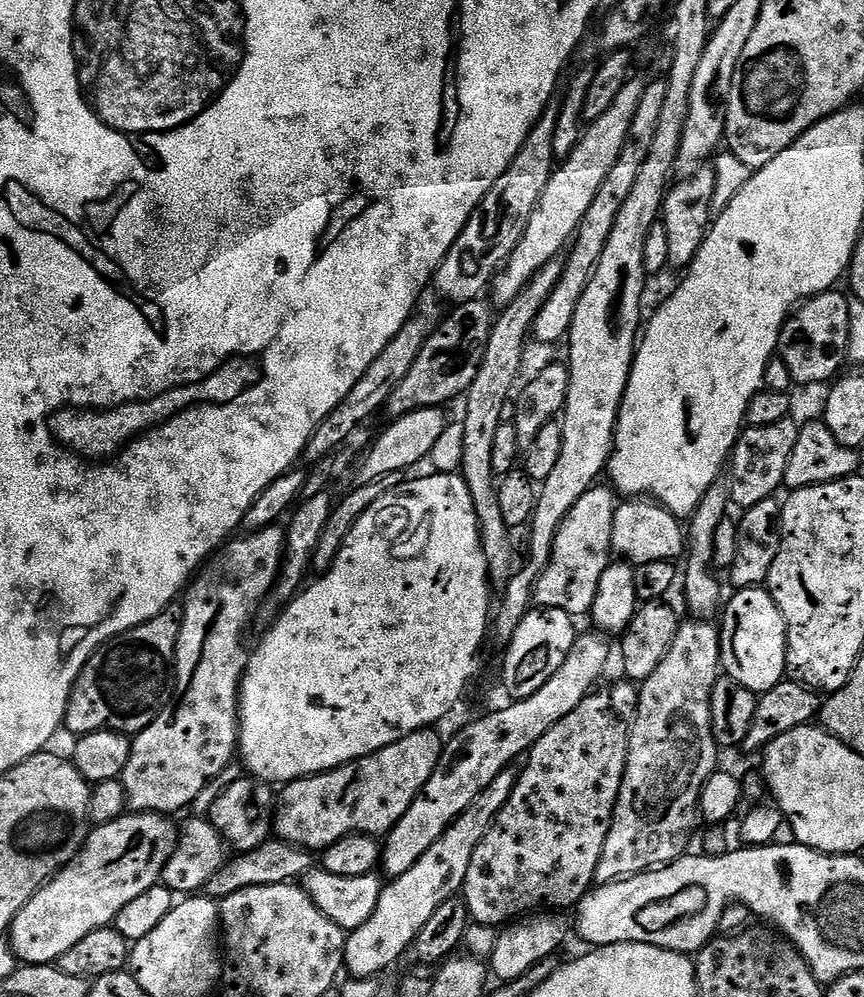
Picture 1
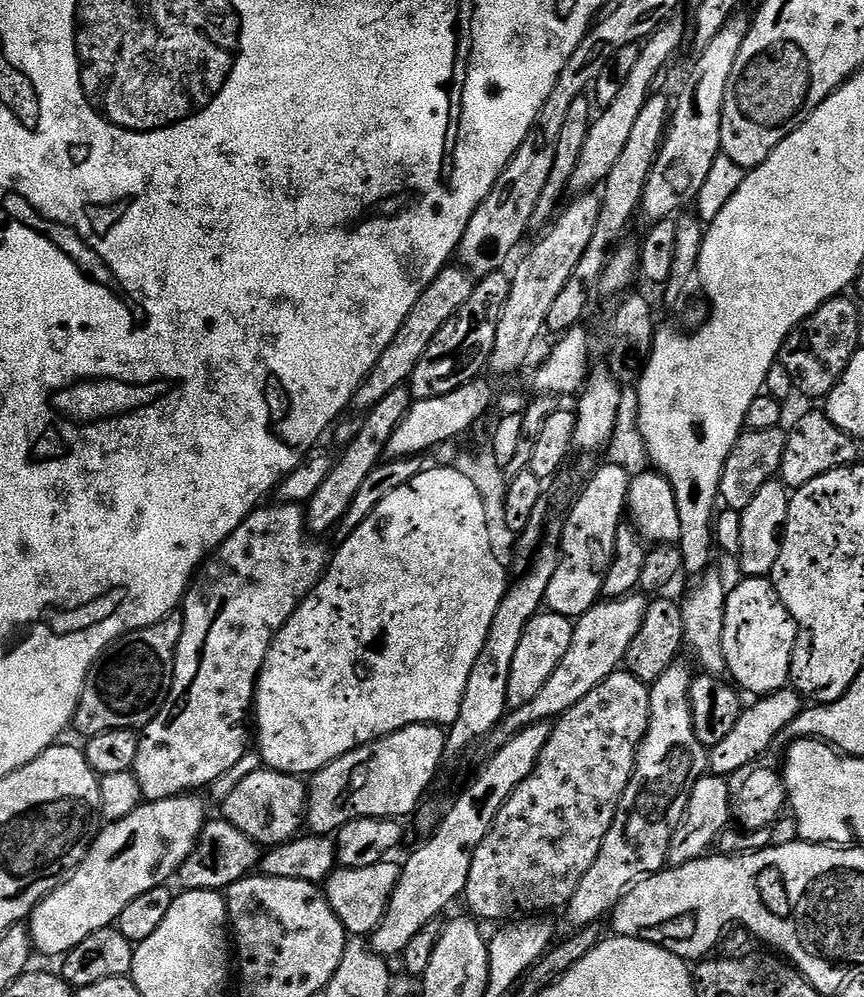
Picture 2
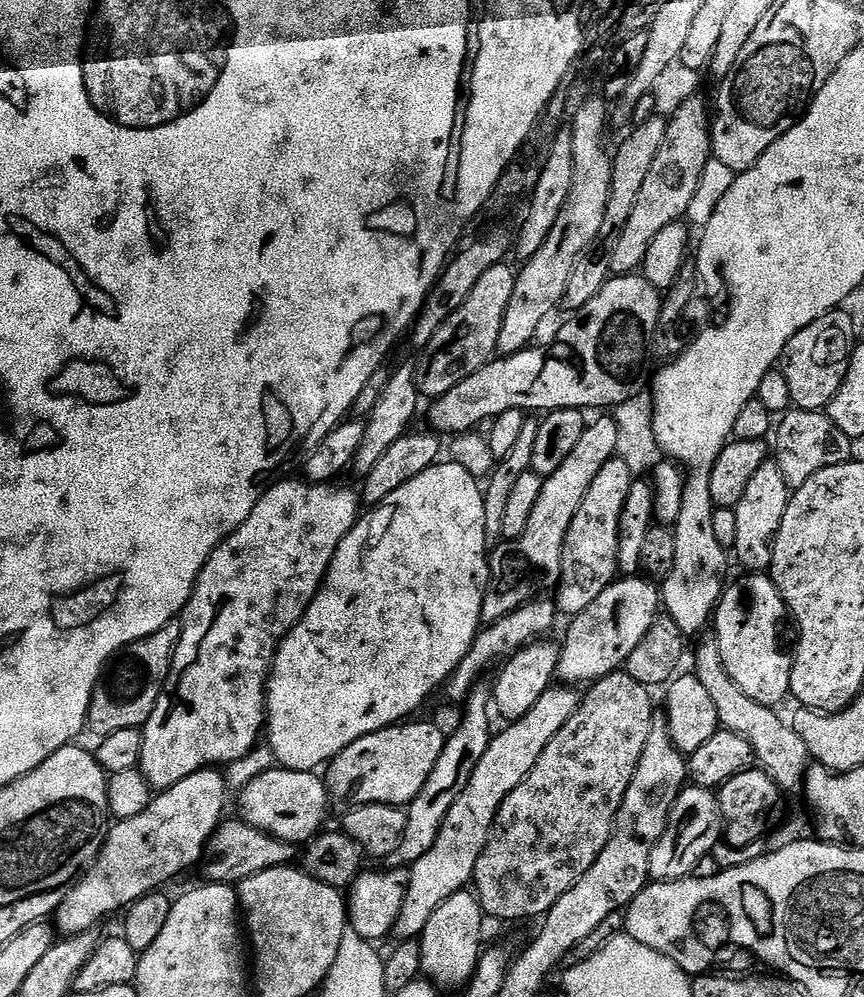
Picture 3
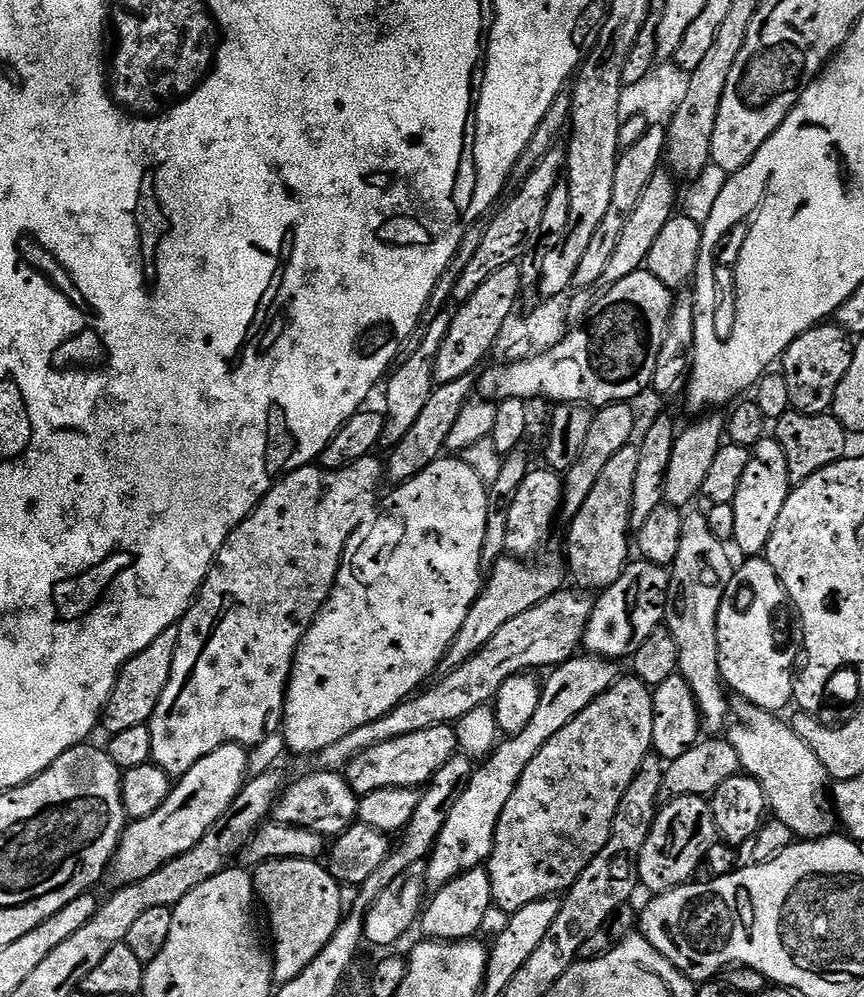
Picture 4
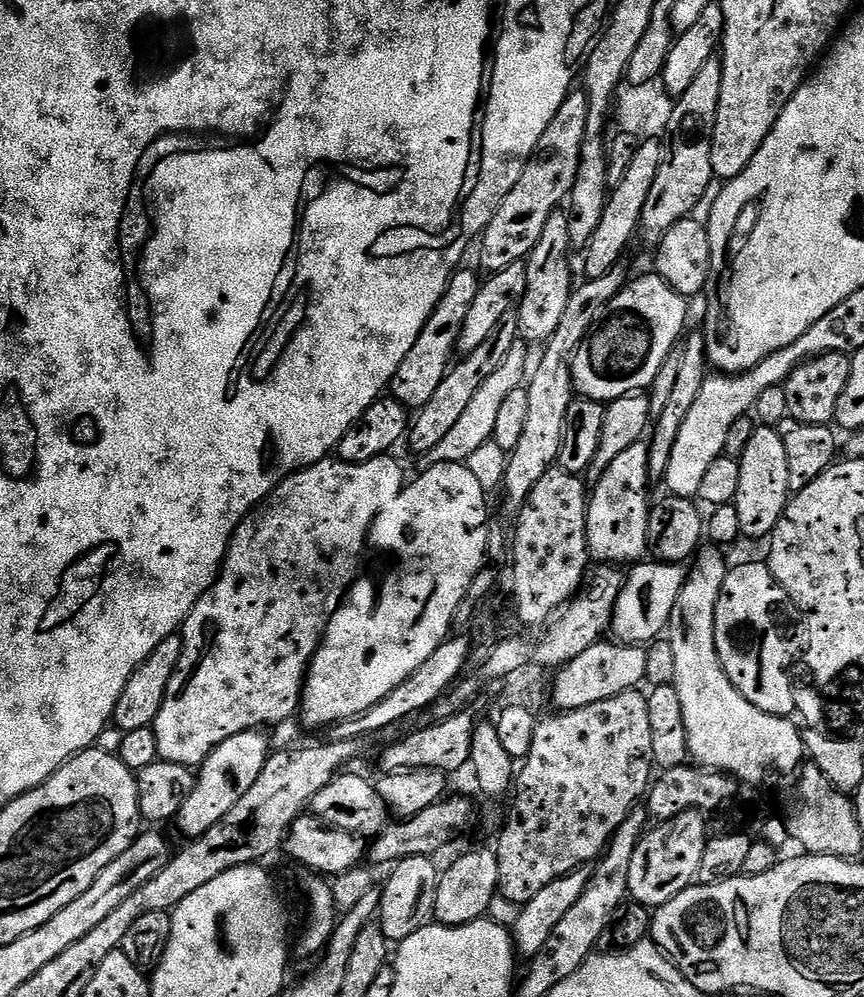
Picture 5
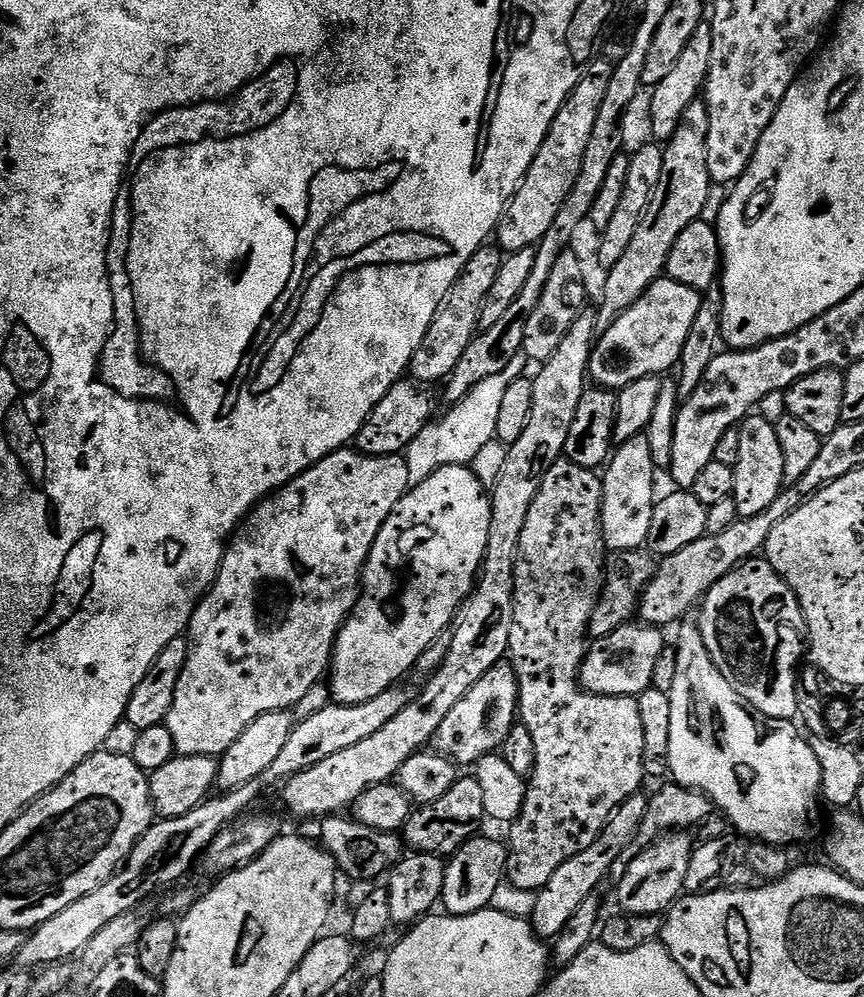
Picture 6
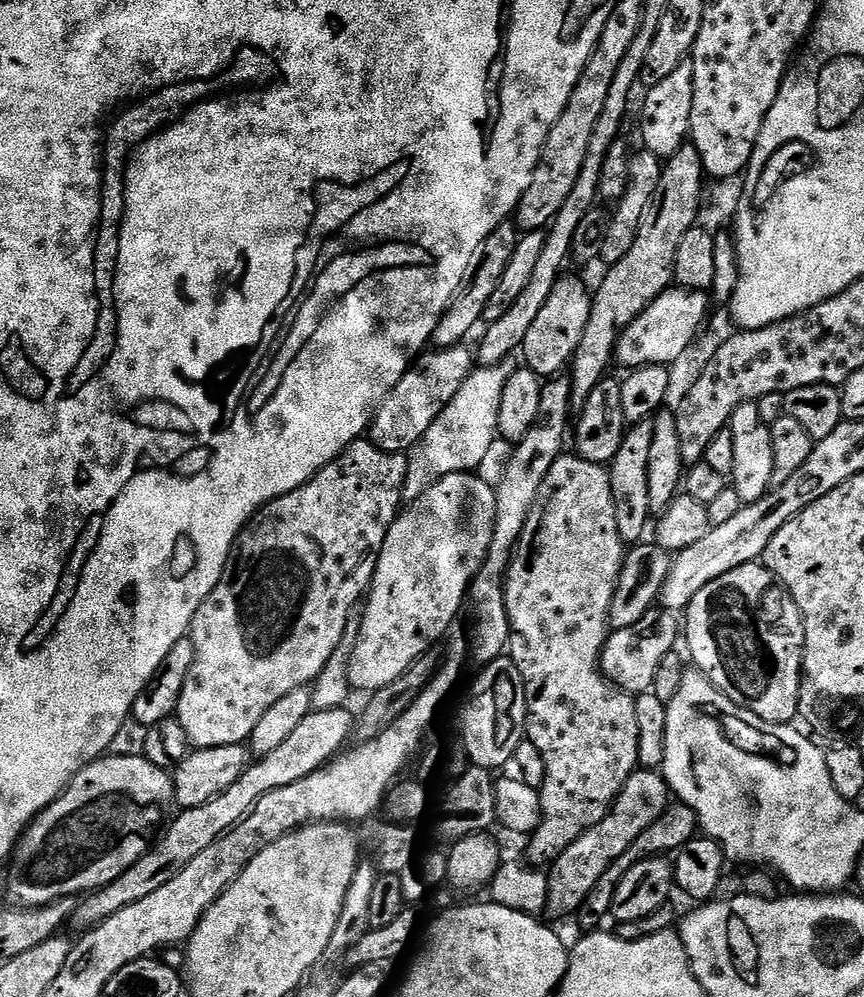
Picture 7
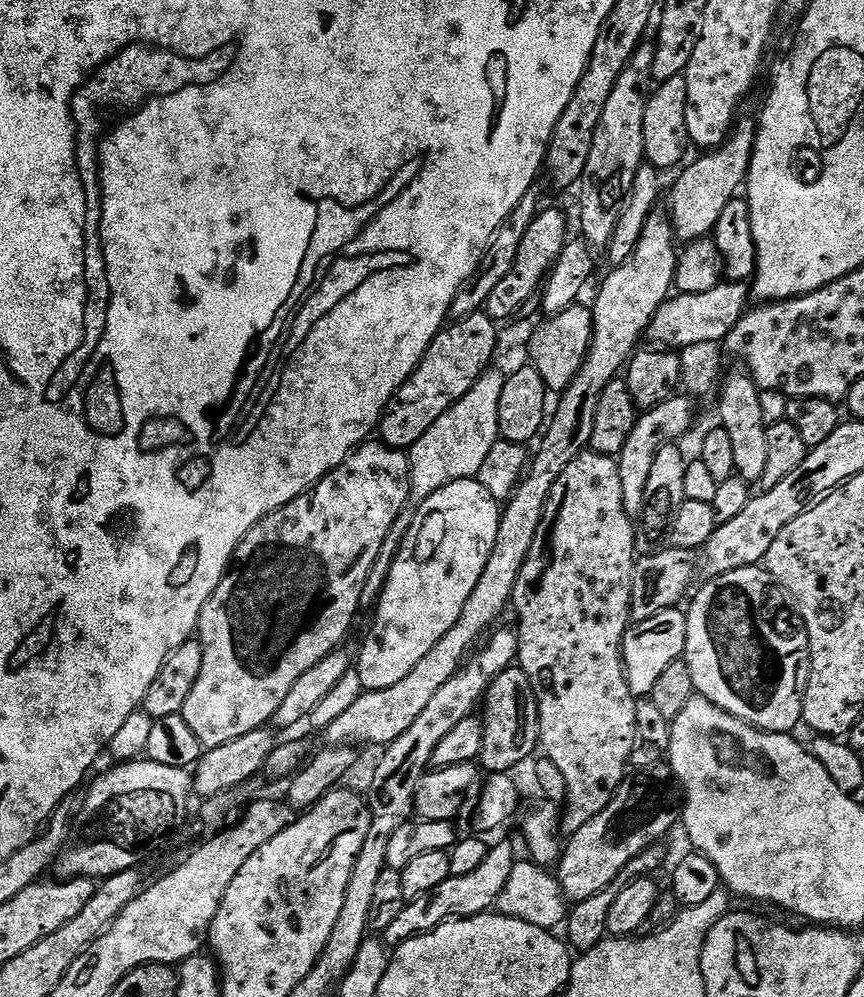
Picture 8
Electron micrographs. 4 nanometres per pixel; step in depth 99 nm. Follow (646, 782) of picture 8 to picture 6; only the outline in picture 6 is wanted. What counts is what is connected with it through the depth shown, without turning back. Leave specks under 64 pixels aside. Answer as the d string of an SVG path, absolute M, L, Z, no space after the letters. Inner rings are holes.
M647 795L631 796L613 814L612 819L602 830L602 834L598 834L594 846L586 846L586 850L582 850L582 854L574 854L574 858L570 858L570 862L565 862L551 876L550 882L546 882L546 886L536 893L536 905L530 923L537 936L555 938L566 926L566 922L570 922L570 918L574 918L578 906L582 906L582 902L586 902L586 898L597 895L596 887L604 879L609 879L614 862L622 854L622 850L626 850L626 846L630 846L635 841L638 826L642 826L642 818L646 818L647 805Z

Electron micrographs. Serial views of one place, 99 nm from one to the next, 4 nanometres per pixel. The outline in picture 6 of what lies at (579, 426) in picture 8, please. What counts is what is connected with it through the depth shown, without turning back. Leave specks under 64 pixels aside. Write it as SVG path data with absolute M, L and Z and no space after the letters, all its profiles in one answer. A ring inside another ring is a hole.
M698 98L682 114L678 130L666 141L662 178L650 198L650 206L638 222L634 239L618 262L607 269L604 289L600 292L600 308L596 312L596 327L609 328L615 320L634 302L638 302L648 291L649 286L665 275L670 258L670 249L678 242L678 234L690 226L690 222L701 219L703 207L714 189L710 170L706 162L706 134L710 132L710 114L703 99Z

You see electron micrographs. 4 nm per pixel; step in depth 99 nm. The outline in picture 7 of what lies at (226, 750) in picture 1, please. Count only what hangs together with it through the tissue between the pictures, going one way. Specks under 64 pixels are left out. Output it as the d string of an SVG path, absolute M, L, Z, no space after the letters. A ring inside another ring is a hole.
M358 439L344 449L335 460L330 461L322 471L311 476L301 488L264 505L237 534L218 586L214 586L214 590L205 598L192 619L190 639L196 651L194 666L190 666L190 674L186 674L186 682L182 686L182 694L178 698L174 718L186 732L186 738L193 749L244 744L251 737L254 726L258 726L262 714L266 714L266 710L270 710L270 706L274 706L278 698L286 698L290 690L311 685L322 670L322 666L330 662L330 654L334 654L334 646L342 642L342 630L346 630L346 622L354 615L355 608L352 607L356 603L357 605L361 603L362 597L371 585L372 575L376 569L376 557L380 554L380 547L386 538L388 528L401 511L400 491L404 488L407 469L408 458L405 453L383 452L378 450L378 446L374 446L371 440Z

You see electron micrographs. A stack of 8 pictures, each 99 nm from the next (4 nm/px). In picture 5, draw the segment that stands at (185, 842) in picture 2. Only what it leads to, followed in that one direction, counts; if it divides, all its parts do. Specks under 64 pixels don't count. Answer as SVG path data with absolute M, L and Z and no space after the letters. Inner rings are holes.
M253 730L234 734L234 738L226 738L226 742L222 742L204 759L195 773L194 790L190 798L182 802L178 817L178 825L180 824L188 838L206 834L210 826L217 824L232 809L234 802L238 802L238 798L242 798L242 794L246 794L250 786L254 786L254 781L258 774L262 774L262 766L266 766L269 755L269 737L263 731Z

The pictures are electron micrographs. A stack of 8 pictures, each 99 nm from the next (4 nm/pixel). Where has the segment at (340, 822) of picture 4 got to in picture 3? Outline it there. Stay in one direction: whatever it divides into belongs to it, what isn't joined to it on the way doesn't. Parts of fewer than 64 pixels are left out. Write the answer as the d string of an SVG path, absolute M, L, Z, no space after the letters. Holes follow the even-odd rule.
M273 766L268 772L258 774L250 786L238 793L239 819L288 844L303 846L319 836L325 827L324 819L330 809L328 786L315 771L299 772Z

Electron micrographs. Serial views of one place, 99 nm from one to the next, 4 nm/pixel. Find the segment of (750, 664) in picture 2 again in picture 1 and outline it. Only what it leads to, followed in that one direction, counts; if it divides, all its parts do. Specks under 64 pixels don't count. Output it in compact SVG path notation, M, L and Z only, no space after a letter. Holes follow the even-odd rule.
M767 587L742 588L731 593L732 601L725 603L722 608L724 621L719 621L720 629L720 662L727 679L737 680L742 686L757 694L769 692L785 679L788 667L788 627L769 594Z

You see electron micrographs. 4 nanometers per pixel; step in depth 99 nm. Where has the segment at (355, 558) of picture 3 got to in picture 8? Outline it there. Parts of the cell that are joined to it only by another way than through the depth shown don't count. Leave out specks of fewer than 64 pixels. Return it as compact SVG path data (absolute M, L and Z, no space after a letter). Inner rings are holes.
M476 478L450 482L418 505L414 526L410 526L410 534L406 534L390 566L390 574L374 605L376 617L372 620L372 629L360 648L360 660L358 656L354 664L355 675L360 677L365 690L382 690L394 686L394 682L402 682L402 678L434 650L438 638L458 622L462 606L466 606L466 598L474 594L474 586L478 586L478 578L482 578L482 570L486 570L490 550L494 550L501 511L490 490Z

